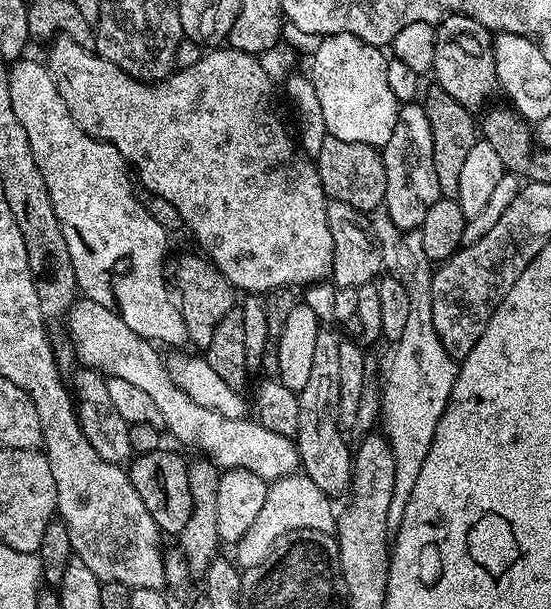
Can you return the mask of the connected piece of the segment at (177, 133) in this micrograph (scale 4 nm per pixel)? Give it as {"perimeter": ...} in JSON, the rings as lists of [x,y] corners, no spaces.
{"perimeter":[[[58,36],[49,43],[50,55],[44,58],[45,65],[54,77],[56,88],[60,92],[60,100],[68,108],[72,120],[88,136],[98,138],[102,142],[112,144],[116,152],[126,161],[136,175],[137,181],[145,189],[156,196],[164,196],[168,204],[173,204],[176,212],[180,212],[183,227],[194,233],[194,238],[199,242],[201,253],[214,263],[214,267],[224,275],[239,291],[250,296],[262,296],[267,292],[275,290],[278,286],[288,286],[291,288],[305,288],[311,284],[321,283],[331,277],[332,268],[332,248],[331,229],[328,228],[328,212],[326,203],[328,201],[324,188],[320,184],[318,168],[313,157],[307,156],[300,149],[299,143],[286,131],[286,126],[270,111],[270,105],[274,102],[275,83],[271,81],[267,72],[261,67],[259,59],[252,54],[245,54],[239,50],[229,48],[214,48],[203,53],[192,68],[183,70],[175,69],[170,77],[162,79],[160,82],[141,82],[138,78],[128,76],[116,64],[104,60],[93,49],[81,46],[79,39],[74,36]]]}

